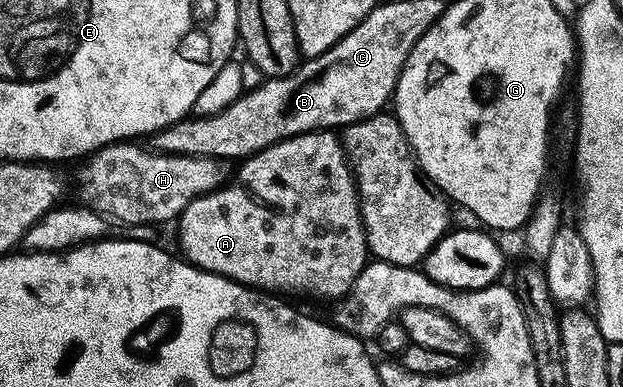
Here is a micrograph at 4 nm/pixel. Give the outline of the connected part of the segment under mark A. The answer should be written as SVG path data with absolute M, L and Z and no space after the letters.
M321 130L304 132L300 136L292 136L289 140L280 140L276 144L272 144L268 149L274 152L274 162L286 162L288 168L288 188L290 188L290 202L286 202L286 210L260 200L254 195L254 190L250 186L250 182L246 180L238 180L238 182L225 183L219 188L215 188L213 192L207 192L205 196L199 196L194 202L190 202L190 206L186 206L186 210L178 218L180 224L180 248L183 259L188 263L196 265L198 268L204 269L205 272L216 272L220 276L225 276L227 280L236 280L240 284L245 284L247 288L263 290L269 294L288 294L284 292L305 292L308 296L317 296L320 300L336 300L347 297L352 291L352 284L358 278L358 274L364 269L366 263L366 241L364 239L364 221L360 215L361 197L358 195L357 177L354 175L353 169L348 166L348 156L344 153L344 148L340 145L340 140L336 137L337 133L332 130Z

